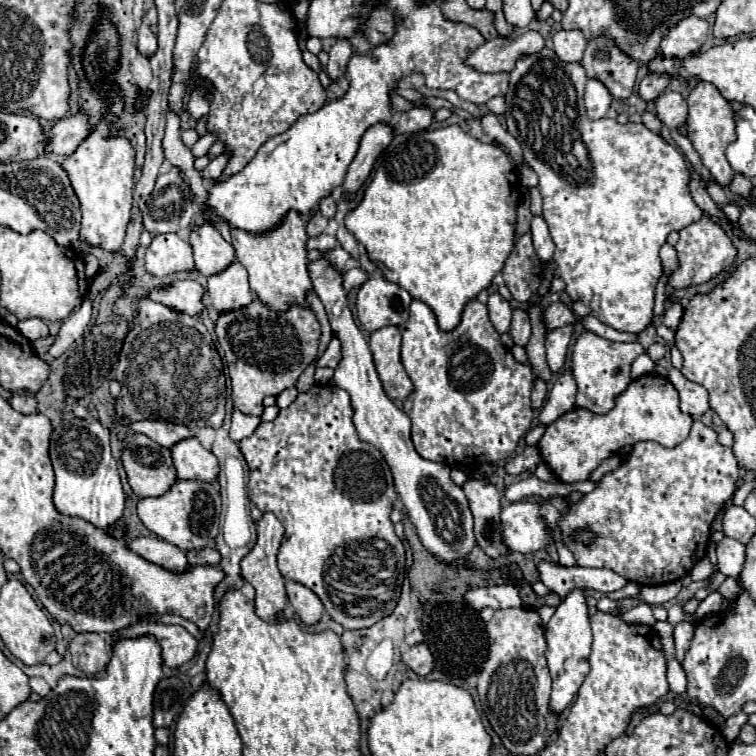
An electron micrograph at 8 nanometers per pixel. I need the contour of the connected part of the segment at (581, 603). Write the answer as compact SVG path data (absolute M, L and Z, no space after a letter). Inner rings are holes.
M573 589L561 601L555 615L545 627L547 635L547 665L553 679L553 693L551 693L551 709L561 713L579 691L583 679L589 673L589 651L591 651L591 627L589 627L589 607L587 595L583 589ZM549 627L549 629L547 629Z

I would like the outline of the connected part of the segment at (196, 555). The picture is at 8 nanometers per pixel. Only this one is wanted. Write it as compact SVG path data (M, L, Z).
M203 547L203 549L191 549L185 553L189 565L217 565L221 561L221 555L217 549L211 547Z

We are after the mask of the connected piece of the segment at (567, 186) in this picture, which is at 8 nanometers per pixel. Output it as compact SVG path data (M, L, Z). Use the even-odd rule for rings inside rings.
M551 49L519 57L509 75L511 81L505 95L507 131L519 141L525 161L539 175L543 219L547 221L555 243L555 275L567 283L567 293L573 301L591 307L591 313L609 327L631 333L645 331L653 321L655 287L663 271L659 259L661 245L671 231L681 231L703 217L703 211L689 191L691 173L685 157L643 123L619 125L615 119L589 119L583 105L587 83L585 69L579 63L567 65L565 61L559 61ZM571 135L577 135L585 143L591 171L573 171L571 143L575 139Z

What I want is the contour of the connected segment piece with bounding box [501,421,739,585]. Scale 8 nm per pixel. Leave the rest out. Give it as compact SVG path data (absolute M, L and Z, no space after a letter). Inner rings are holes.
M693 421L689 437L677 445L677 447L661 447L653 441L637 443L629 455L629 459L613 473L605 475L599 481L599 487L593 493L587 493L577 505L567 507L565 499L555 497L551 501L545 501L543 505L537 503L511 503L501 511L501 531L503 531L503 543L511 551L519 553L533 553L547 545L547 527L553 529L561 527L563 541L571 549L571 553L577 559L577 565L581 567L603 567L619 573L631 583L637 585L665 585L679 581L685 577L691 567L707 555L709 537L711 537L711 523L715 519L717 507L725 503L735 493L735 481L739 477L739 465L735 461L735 455L731 447L723 447L717 443L717 433L703 425L701 421ZM575 529L591 529L597 539L585 547L579 543L573 543L569 535Z

